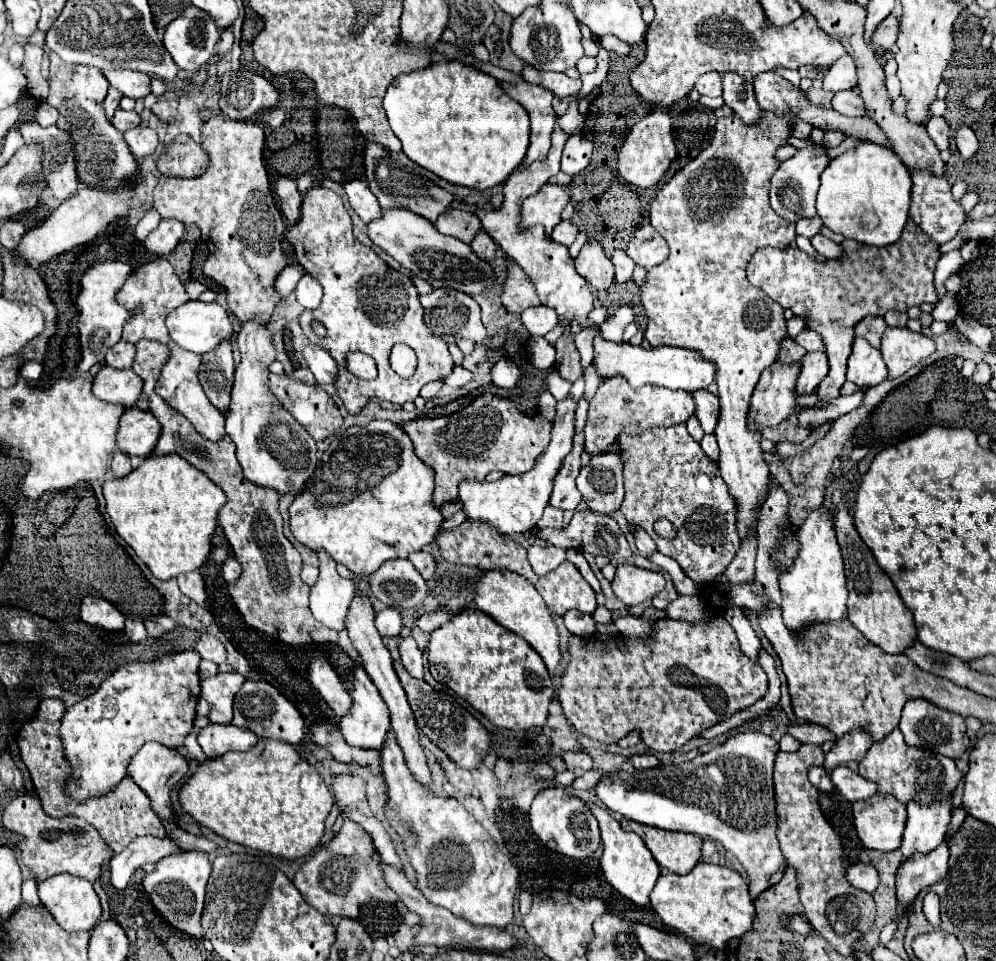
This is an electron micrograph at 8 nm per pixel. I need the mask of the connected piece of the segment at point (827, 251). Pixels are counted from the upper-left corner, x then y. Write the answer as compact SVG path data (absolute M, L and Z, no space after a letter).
M815 235L815 237L811 239L811 243L813 243L813 247L815 247L819 253L823 253L823 255L829 257L829 259L843 257L843 247L837 245L837 243L833 243L831 239L827 239L827 237L823 237L823 235Z

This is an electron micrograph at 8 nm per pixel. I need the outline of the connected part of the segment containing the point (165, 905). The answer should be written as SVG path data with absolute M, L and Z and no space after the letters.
M185 851L163 857L163 861L155 865L155 871L145 875L141 885L153 909L171 929L185 933L197 941L203 941L205 937L201 929L201 913L203 913L203 897L209 875L211 875L211 863L207 855L201 851Z

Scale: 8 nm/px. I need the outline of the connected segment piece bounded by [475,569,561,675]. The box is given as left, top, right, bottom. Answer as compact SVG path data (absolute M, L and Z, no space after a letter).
M497 569L487 571L481 577L479 585L477 585L475 603L483 613L491 615L499 625L503 625L509 631L523 637L541 655L541 659L547 665L549 673L555 675L557 663L561 661L559 629L553 623L553 617L551 617L549 607L545 605L543 597L537 593L537 589L525 577L521 577L521 575L513 573L513 571L497 571Z

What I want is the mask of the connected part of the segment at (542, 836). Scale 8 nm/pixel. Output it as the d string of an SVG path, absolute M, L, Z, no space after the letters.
M547 787L537 793L537 797L533 799L533 805L529 809L529 821L531 821L533 833L539 837L539 841L547 849L557 851L561 855L567 855L573 859L583 859L583 857L589 857L593 851L597 851L597 847L601 845L597 819L585 805L585 801L569 795L567 791L563 791L559 787Z

